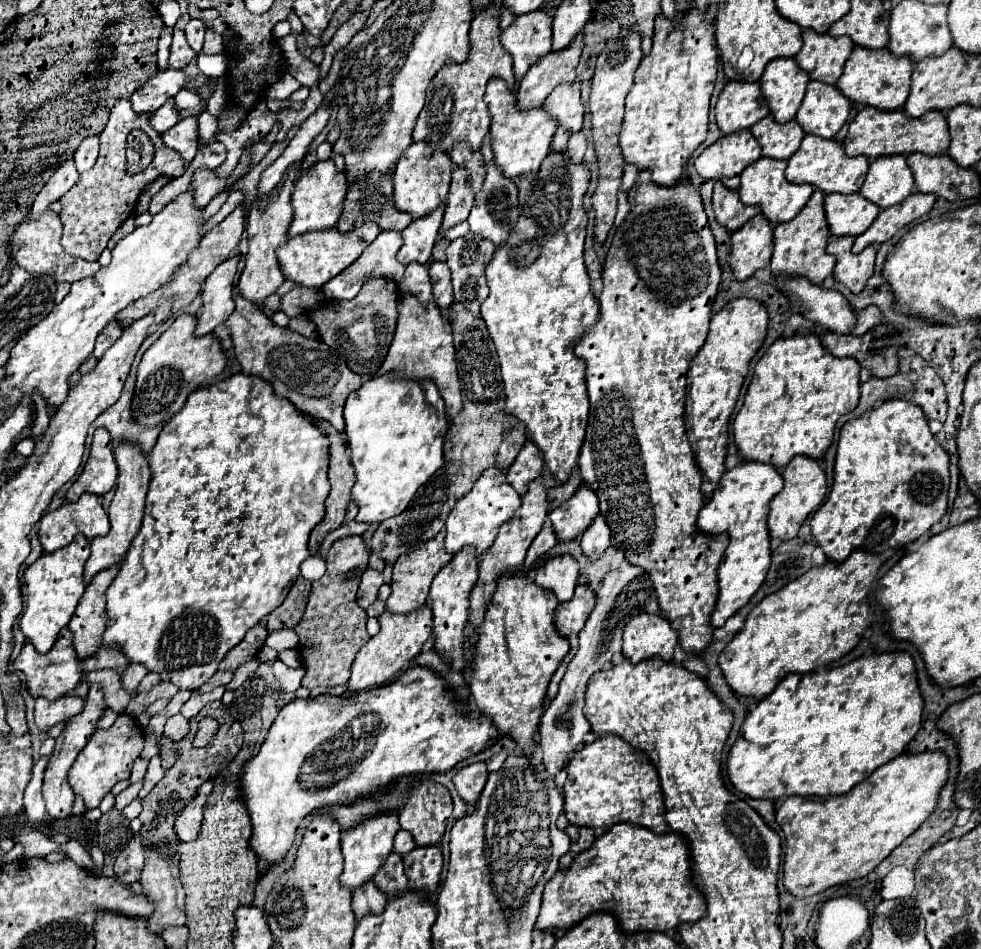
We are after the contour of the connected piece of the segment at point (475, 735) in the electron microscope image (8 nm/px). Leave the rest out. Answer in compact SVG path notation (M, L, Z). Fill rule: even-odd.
M420 666L408 668L388 686L366 690L350 698L324 694L318 698L292 700L270 726L260 752L252 756L240 772L240 790L252 820L250 848L270 868L286 858L298 826L314 810L332 804L350 806L356 800L390 788L402 776L450 772L460 760L482 752L496 736L498 730L490 718L464 718L464 710L454 704L446 684L432 670Z

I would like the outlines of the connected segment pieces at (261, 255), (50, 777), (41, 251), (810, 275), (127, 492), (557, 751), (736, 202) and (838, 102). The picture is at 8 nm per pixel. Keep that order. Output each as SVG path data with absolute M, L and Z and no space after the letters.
M290 174L278 194L278 198L274 202L270 202L266 206L266 210L258 210L256 206L250 210L248 214L248 226L246 226L246 232L248 232L248 254L246 254L246 264L244 264L244 270L240 274L240 280L238 280L238 290L242 294L242 298L246 298L248 302L252 302L254 306L262 306L262 302L276 294L278 288L284 284L284 276L280 272L280 266L278 266L278 260L276 260L276 254L274 250L286 242L286 230L288 230L288 224L292 220L292 206L290 206L290 194L292 194L292 184L296 180L296 174Z
M90 686L90 692L88 692L88 698L86 698L86 704L84 704L84 710L80 714L76 714L74 718L68 720L64 732L56 738L56 748L50 756L50 762L46 766L46 772L44 772L44 786L42 786L42 792L44 792L44 800L46 800L46 812L54 818L68 818L72 814L72 802L74 802L74 792L70 790L70 784L66 780L66 774L72 766L72 762L76 760L76 756L80 754L80 750L84 748L84 744L88 742L88 738L92 736L92 732L96 730L96 720L100 718L102 710L104 710L104 700L102 700L102 692L98 686Z
M46 210L36 222L26 218L14 232L10 240L10 258L30 274L50 274L56 282L78 282L82 278L94 276L100 270L100 262L86 262L82 258L74 258L66 254L60 246L62 222L60 216L52 210Z
M814 190L808 204L790 222L782 222L774 228L774 254L772 254L772 274L774 276L806 276L812 284L822 284L826 276L832 274L836 258L826 252L830 240L830 230L824 214L824 194Z
M120 444L116 446L116 464L118 464L118 484L116 484L116 494L110 502L108 508L108 516L110 516L110 532L104 538L94 538L90 542L90 558L86 562L84 568L84 582L88 584L98 572L118 564L124 560L134 536L140 530L142 524L142 514L144 514L144 498L146 498L146 490L150 484L150 468L148 468L148 460L146 456L132 444Z
M622 562L620 568L610 570L604 576L602 586L596 592L596 606L578 636L580 648L560 682L560 690L556 698L550 700L550 704L544 708L544 716L540 722L540 746L544 750L542 762L550 776L556 776L566 766L566 760L574 756L576 746L580 746L584 742L584 736L590 732L590 724L582 714L588 678L594 672L602 670L604 664L610 662L612 656L622 650L622 628L626 626L626 622L630 622L634 616L642 612L650 612L650 614L660 612L656 592L652 588L648 574L642 568Z
M722 182L714 184L714 196L712 196L712 204L714 204L714 214L716 220L728 228L728 230L738 230L744 222L748 222L752 216L760 214L760 206L748 206L744 202L740 202L738 192L728 190L726 186L722 186Z
M810 80L796 120L806 134L834 138L850 114L850 100L832 84Z

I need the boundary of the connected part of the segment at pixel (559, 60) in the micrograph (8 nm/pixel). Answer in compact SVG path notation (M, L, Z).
M582 34L562 52L546 54L540 58L518 84L516 106L522 110L538 108L548 94L562 82L576 80L576 64L582 52Z

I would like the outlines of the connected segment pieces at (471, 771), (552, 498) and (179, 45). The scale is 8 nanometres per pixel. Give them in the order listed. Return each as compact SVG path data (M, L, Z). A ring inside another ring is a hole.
M476 762L470 764L466 768L462 768L454 778L454 786L460 794L460 798L474 808L474 802L478 802L478 794L482 794L482 786L486 784L488 778L488 770L486 770L486 762Z
M574 474L566 484L554 486L554 488L550 490L550 494L548 494L548 512L556 510L556 508L562 506L564 502L568 502L568 500L574 496L574 492L578 490L580 484L582 484L582 482L580 482L580 476Z
M174 30L172 34L172 46L170 46L170 68L184 68L190 64L190 60L196 56L194 50L190 50L190 44L186 42L184 30Z

